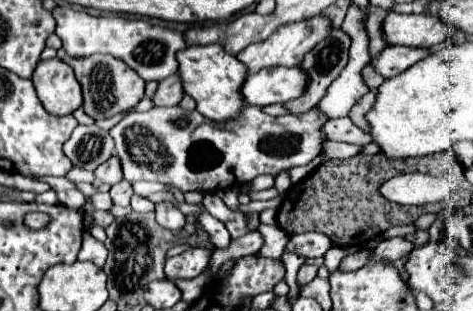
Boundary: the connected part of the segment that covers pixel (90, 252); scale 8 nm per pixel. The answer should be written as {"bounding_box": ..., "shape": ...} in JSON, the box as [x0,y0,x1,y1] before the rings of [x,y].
{"bounding_box":[78,231,106,267],"shape":[[[84,231],[84,237],[82,237],[82,247],[80,247],[80,253],[78,253],[78,261],[92,261],[94,265],[102,267],[104,261],[106,261],[106,247],[104,243],[96,241],[90,233]]]}

